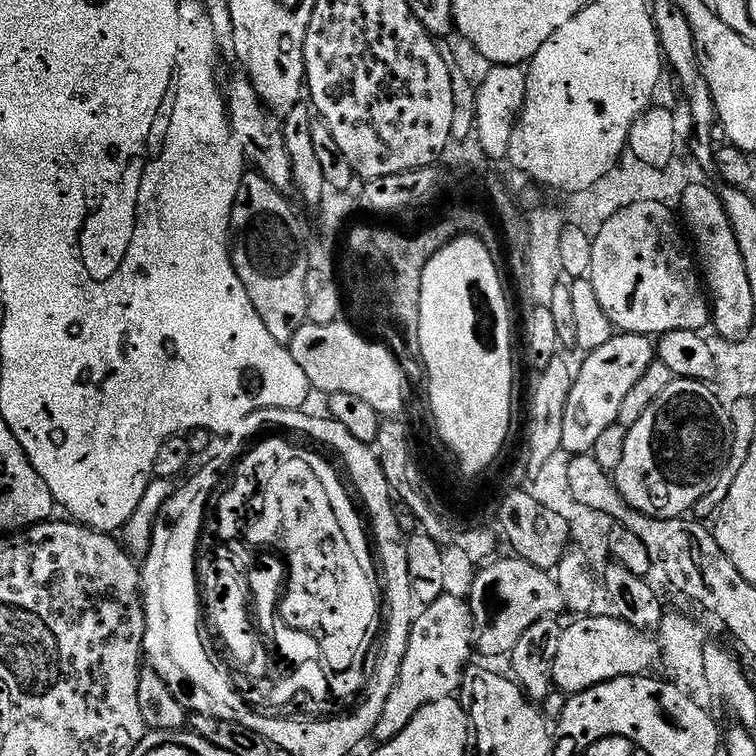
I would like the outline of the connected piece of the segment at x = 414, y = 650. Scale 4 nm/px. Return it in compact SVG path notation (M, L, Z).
M445 592L420 611L412 621L399 680L391 690L382 716L372 733L373 739L377 739L376 742L380 744L392 740L404 730L422 706L453 697L459 691L464 669L471 661L471 654L474 654L476 631L470 605L463 597L460 599L451 592Z

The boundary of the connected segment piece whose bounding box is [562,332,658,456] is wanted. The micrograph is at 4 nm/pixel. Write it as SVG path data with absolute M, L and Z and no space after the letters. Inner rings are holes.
M626 332L614 334L609 342L603 346L596 347L592 352L587 353L582 359L583 362L573 375L573 381L569 385L570 396L567 398L565 413L562 418L562 450L570 456L587 455L591 453L598 437L610 425L616 423L618 410L622 410L622 401L630 390L634 390L634 385L638 383L638 378L650 370L658 356L658 348L651 336L639 336L636 332Z

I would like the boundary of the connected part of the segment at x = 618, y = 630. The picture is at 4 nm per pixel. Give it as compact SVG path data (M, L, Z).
M589 614L572 621L572 625L564 628L552 663L552 683L564 694L584 692L614 678L642 676L651 673L656 663L661 663L660 644L649 633L632 628L622 619Z

